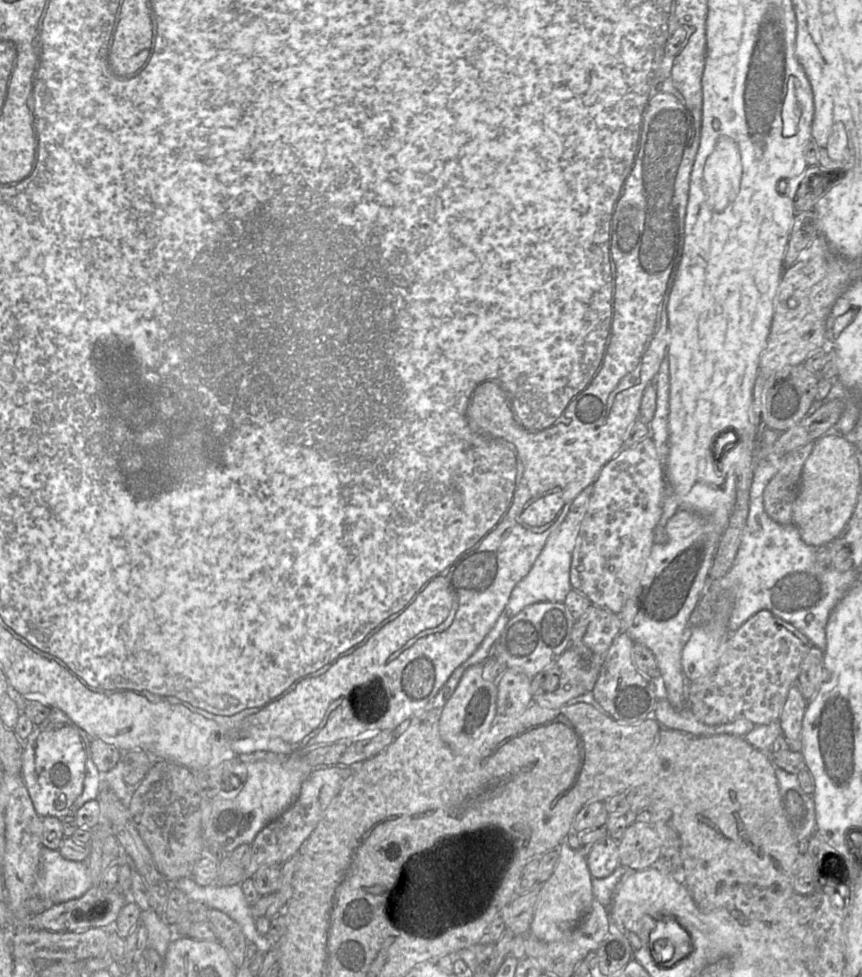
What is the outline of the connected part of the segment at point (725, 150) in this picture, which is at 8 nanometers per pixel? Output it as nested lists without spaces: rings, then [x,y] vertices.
[[[720,136],[707,158],[704,172],[704,192],[707,205],[723,213],[737,197],[742,180],[742,164],[736,142]]]

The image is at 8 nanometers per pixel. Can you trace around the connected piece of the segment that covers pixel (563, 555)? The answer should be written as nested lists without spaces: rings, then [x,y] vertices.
[[[588,485],[577,495],[563,521],[549,535],[540,555],[537,557],[528,574],[513,588],[505,608],[501,612],[493,627],[484,637],[476,651],[453,671],[449,679],[441,687],[433,700],[426,706],[428,709],[443,709],[447,701],[454,693],[463,673],[469,667],[475,664],[483,663],[488,655],[490,647],[498,641],[503,629],[512,617],[517,615],[525,607],[537,602],[564,602],[568,592],[572,589],[570,583],[570,568],[573,550],[575,548],[581,523],[587,512],[593,492],[594,486]]]

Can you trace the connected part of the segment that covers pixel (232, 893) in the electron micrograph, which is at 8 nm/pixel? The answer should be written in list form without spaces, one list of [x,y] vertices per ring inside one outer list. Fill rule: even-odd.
[[[191,877],[170,882],[173,888],[182,891],[190,901],[205,904],[210,909],[219,910],[237,922],[248,941],[253,942],[258,951],[267,953],[274,944],[268,936],[261,935],[255,926],[249,904],[241,889],[241,885],[220,886],[212,884],[200,886]]]

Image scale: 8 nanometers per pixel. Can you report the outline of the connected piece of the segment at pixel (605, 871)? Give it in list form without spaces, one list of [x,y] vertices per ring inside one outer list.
[[[609,835],[595,842],[586,857],[592,878],[606,878],[620,865],[618,843]]]

